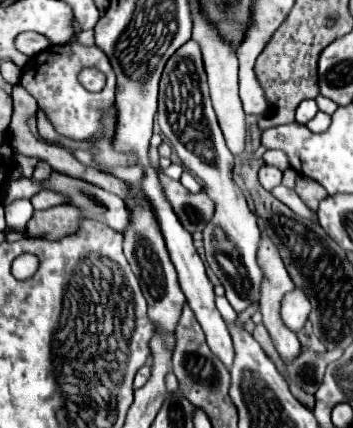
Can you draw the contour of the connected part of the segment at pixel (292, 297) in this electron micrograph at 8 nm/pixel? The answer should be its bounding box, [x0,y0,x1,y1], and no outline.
[281,289,311,333]

